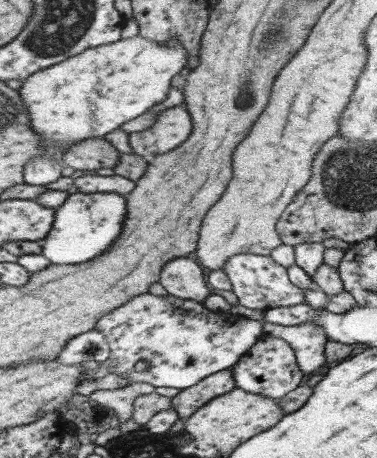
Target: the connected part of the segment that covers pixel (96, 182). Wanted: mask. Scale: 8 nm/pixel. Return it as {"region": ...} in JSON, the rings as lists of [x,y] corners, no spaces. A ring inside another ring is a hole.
{"region":[[[115,173],[113,176],[86,175],[80,176],[73,181],[79,192],[90,193],[119,193],[125,197],[130,194],[136,186],[132,179]]]}

